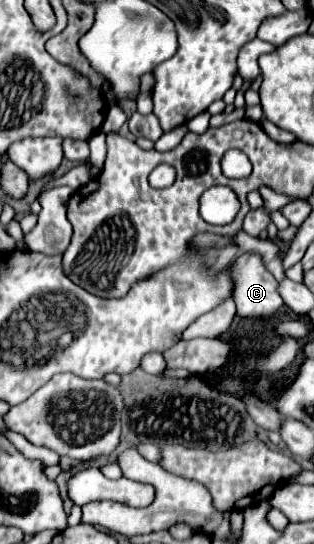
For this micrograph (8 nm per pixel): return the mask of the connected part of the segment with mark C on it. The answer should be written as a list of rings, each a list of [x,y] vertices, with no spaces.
[[[245,252],[229,266],[237,314],[243,318],[271,318],[283,306],[277,280],[265,268],[259,254]]]

